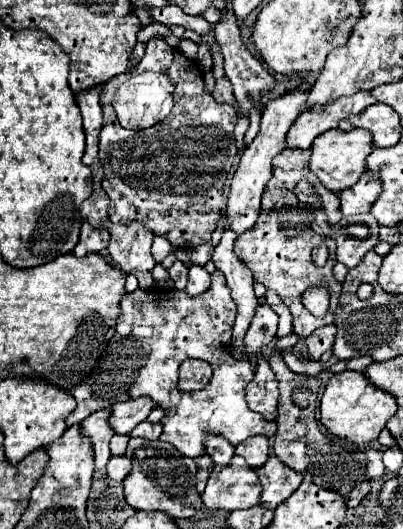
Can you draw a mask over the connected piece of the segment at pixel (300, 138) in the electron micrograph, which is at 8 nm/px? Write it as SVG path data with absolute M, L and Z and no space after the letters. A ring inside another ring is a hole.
M358 91L350 97L340 97L324 107L304 111L286 135L286 145L290 149L310 149L312 141L328 129L338 127L338 121L348 119L350 115L362 113L368 105L376 103L376 97L370 91Z

